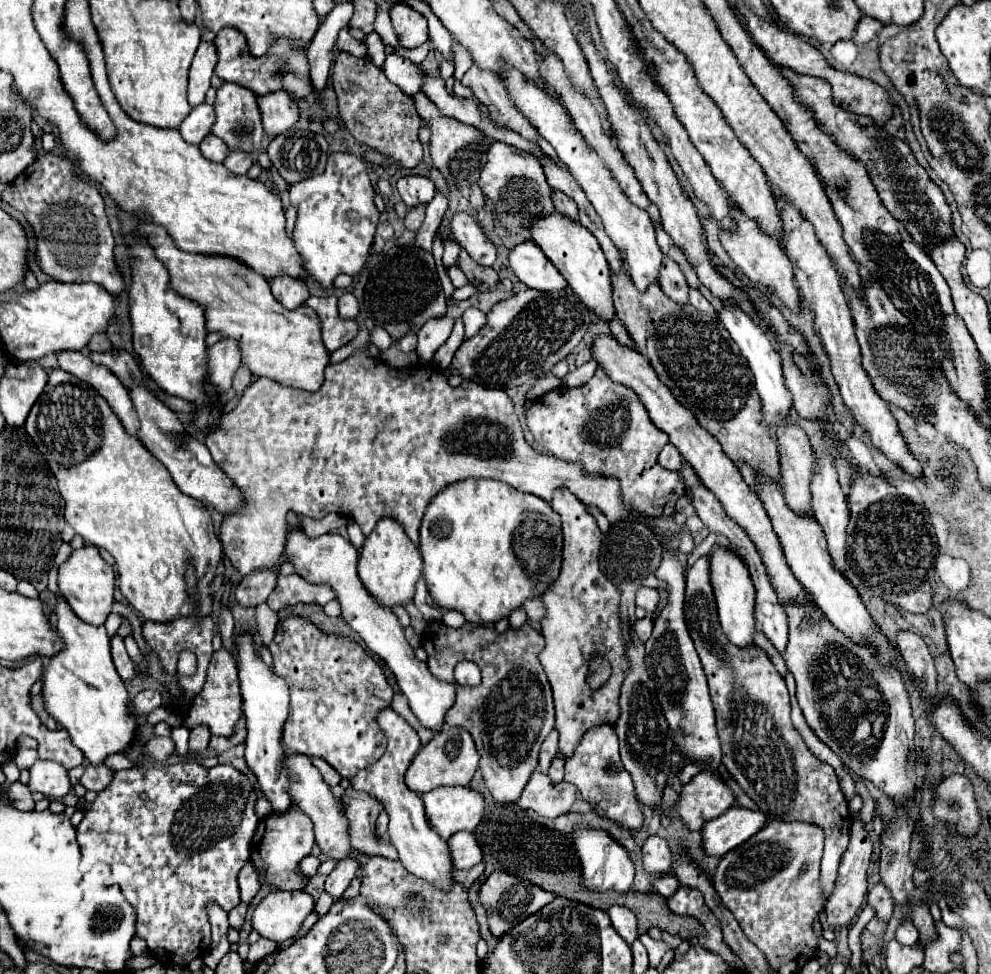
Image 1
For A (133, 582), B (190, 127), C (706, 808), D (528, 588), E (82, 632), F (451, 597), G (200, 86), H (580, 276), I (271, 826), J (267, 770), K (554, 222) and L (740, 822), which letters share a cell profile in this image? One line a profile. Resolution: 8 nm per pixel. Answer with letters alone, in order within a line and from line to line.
A
B
C
D F
E
G
H K
I
J
L

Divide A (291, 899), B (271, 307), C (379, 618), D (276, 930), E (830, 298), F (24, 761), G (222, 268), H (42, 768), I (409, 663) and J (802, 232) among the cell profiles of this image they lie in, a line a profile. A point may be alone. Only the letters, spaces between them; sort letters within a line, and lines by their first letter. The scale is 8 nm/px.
A D
B G
C I
E J
F
H

